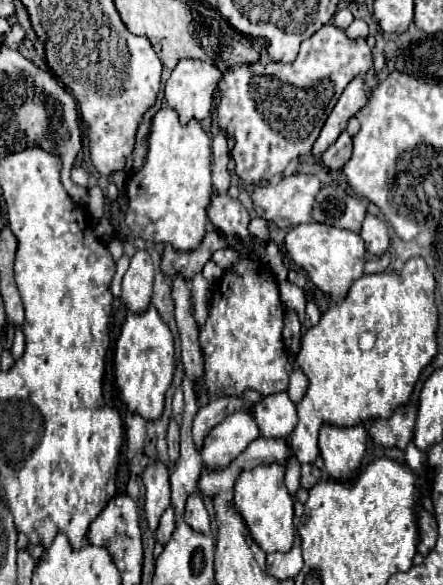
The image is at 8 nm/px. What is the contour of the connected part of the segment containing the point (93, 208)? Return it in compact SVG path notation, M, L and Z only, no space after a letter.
M95 185L93 193L89 193L89 211L95 219L99 219L103 215L103 203L105 203L105 195L103 195L101 187Z

